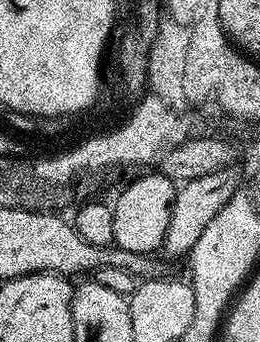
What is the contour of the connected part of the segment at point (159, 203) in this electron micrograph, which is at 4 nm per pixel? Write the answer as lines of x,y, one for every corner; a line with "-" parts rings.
149,170
146,176
133,180
117,196
117,201
112,201
113,217
115,218
115,234
113,244
123,250
140,252
142,254
153,254
153,251
160,249
165,242
167,234
167,222
171,222
171,210
177,197
178,185
170,176
164,176
160,170

